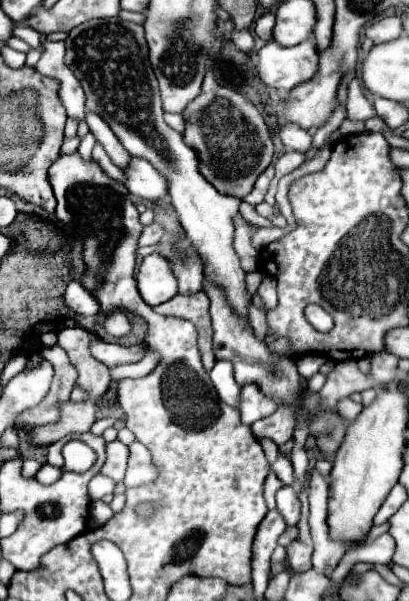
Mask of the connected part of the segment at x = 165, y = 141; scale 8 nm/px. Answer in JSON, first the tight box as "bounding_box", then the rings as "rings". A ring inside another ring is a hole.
{"bounding_box":[65,20,251,320],"rings":[[[91,20],[87,22],[87,30],[81,30],[81,46],[75,46],[75,52],[67,52],[65,60],[85,90],[87,108],[109,124],[129,154],[149,160],[155,170],[167,176],[169,202],[185,228],[187,244],[205,262],[207,282],[223,288],[231,310],[249,320],[251,294],[247,292],[245,272],[233,250],[233,218],[239,212],[241,200],[219,194],[199,172],[195,150],[165,124],[143,26],[123,20]]]}

